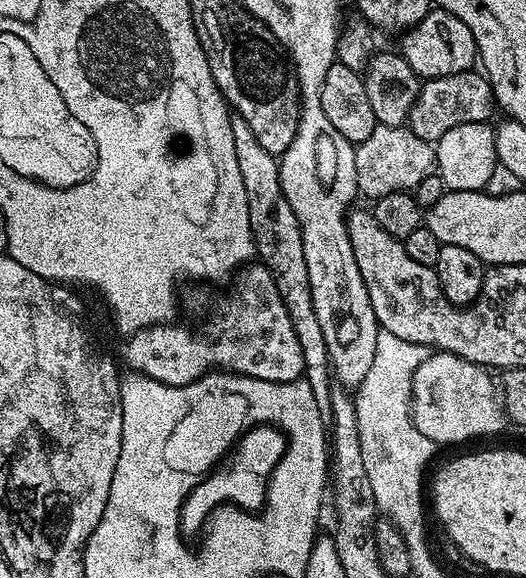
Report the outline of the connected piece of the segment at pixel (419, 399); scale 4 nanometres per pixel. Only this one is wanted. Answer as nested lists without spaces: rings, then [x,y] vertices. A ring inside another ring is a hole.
[[[433,351],[424,361],[422,366],[414,373],[412,383],[412,417],[437,446],[443,444],[460,444],[463,440],[472,440],[475,436],[490,436],[503,430],[508,424],[507,412],[503,407],[499,387],[494,384],[493,373],[489,369],[470,362],[461,356],[455,356],[453,352]]]

